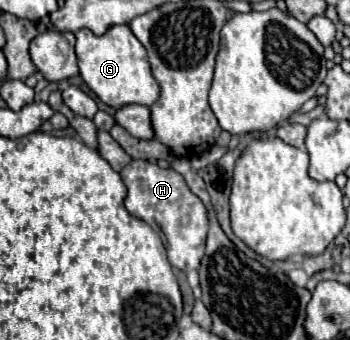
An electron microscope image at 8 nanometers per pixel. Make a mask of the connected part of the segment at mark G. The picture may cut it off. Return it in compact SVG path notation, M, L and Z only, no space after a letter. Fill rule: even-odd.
M116 25L106 35L98 37L88 29L76 33L76 55L84 83L96 93L96 97L120 109L124 105L146 105L150 107L160 97L160 85L156 83L144 45L132 35L128 25Z

